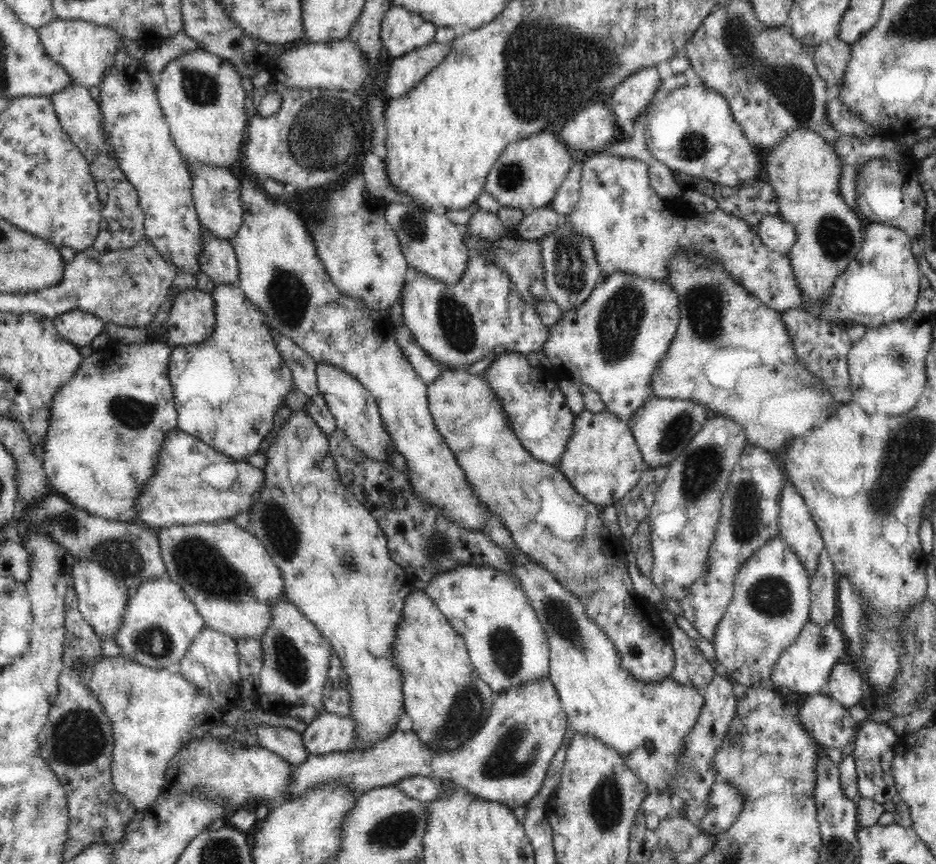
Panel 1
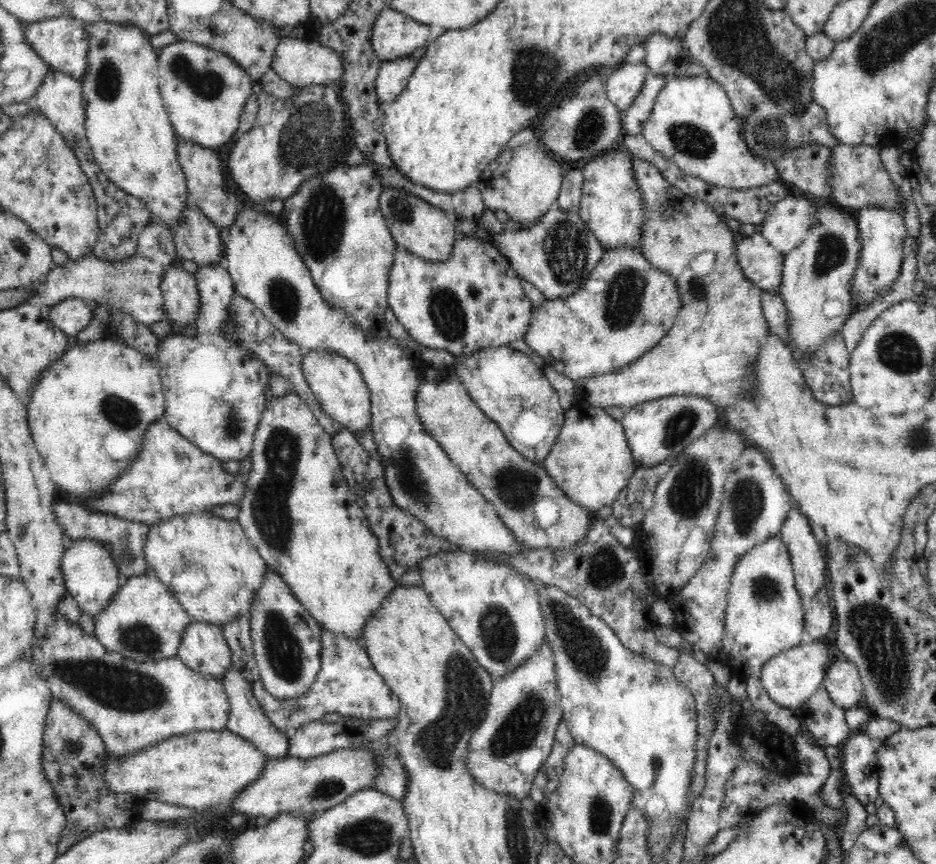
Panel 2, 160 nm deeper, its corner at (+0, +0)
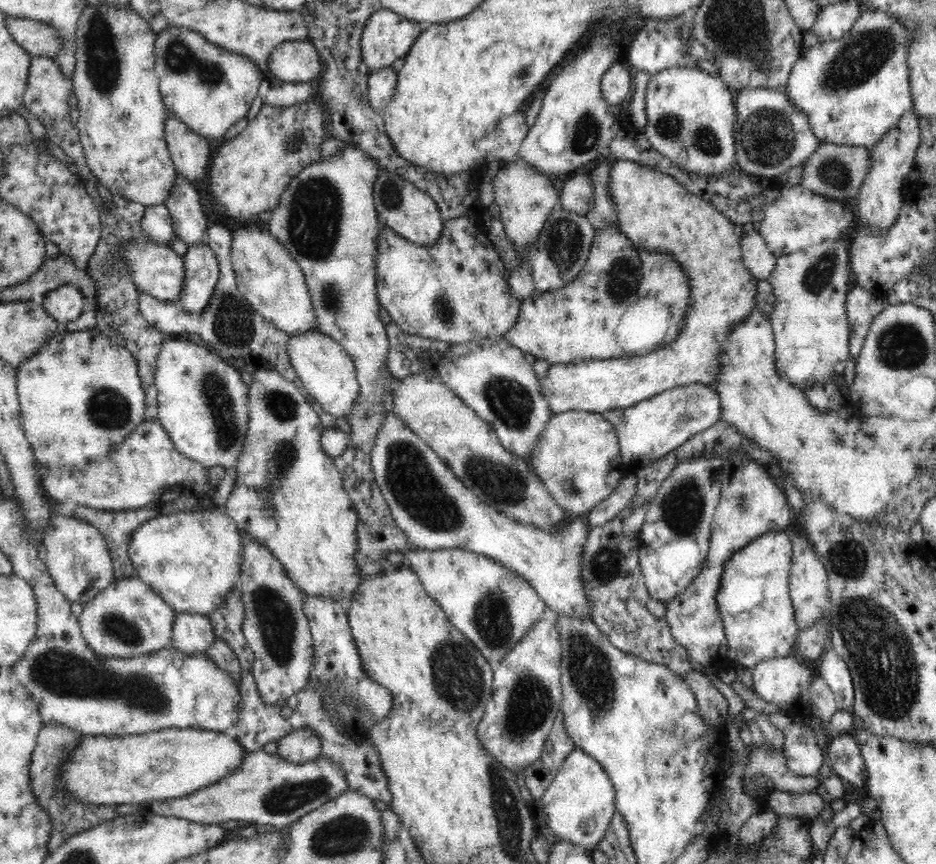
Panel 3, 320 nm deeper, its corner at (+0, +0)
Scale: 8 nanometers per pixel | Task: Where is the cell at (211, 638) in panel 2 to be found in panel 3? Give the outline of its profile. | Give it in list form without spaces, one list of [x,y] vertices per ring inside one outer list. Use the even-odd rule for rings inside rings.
[[[188,612],[176,613],[171,647],[194,655],[207,654],[214,642],[216,642],[216,634],[208,617]]]

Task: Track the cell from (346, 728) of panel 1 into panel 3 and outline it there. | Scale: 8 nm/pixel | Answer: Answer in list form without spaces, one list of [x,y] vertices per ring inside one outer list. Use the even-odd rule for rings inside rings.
[[[313,730],[291,732],[278,741],[277,753],[292,764],[304,764],[321,756],[321,738]]]

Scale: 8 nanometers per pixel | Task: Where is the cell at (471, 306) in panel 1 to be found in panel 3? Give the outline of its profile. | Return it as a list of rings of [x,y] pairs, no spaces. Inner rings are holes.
[[[462,216],[444,221],[440,239],[426,247],[407,241],[381,221],[376,250],[377,299],[388,311],[391,322],[404,332],[440,339],[452,347],[488,337],[504,337],[516,322],[522,300],[511,295],[506,265],[486,237],[477,217]]]

